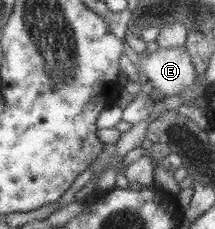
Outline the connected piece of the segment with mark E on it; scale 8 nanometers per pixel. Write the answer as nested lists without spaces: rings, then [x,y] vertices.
[[[184,46],[181,49],[158,48],[153,53],[145,52],[145,54],[148,54],[146,58],[142,58],[142,55],[139,54],[140,57],[133,61],[133,65],[137,65],[145,75],[143,81],[151,82],[154,96],[177,95],[196,84],[197,73]]]

